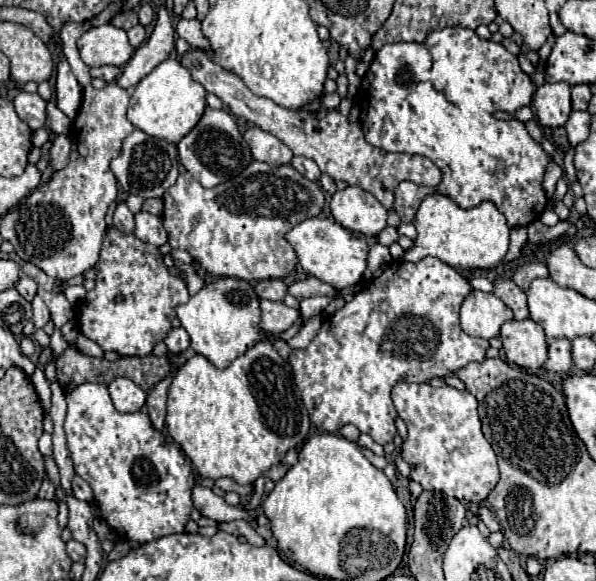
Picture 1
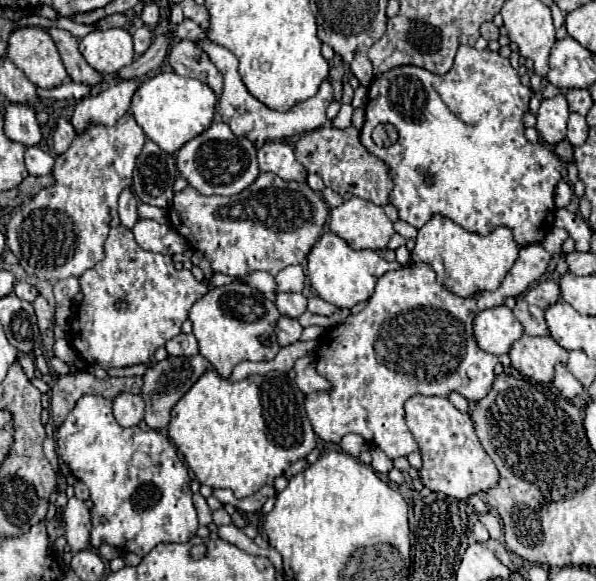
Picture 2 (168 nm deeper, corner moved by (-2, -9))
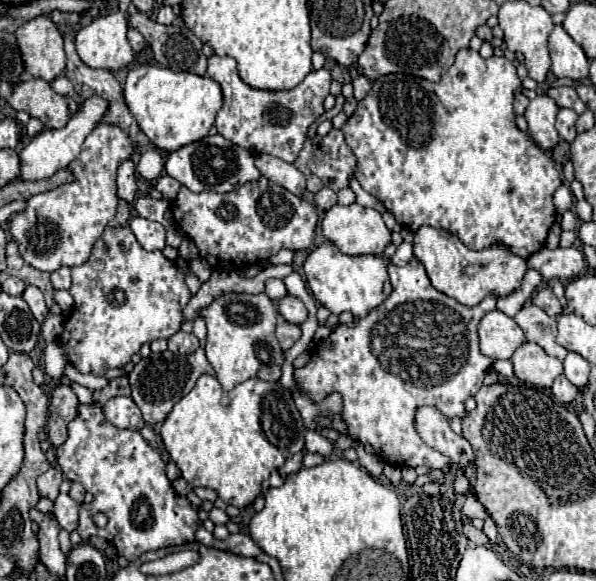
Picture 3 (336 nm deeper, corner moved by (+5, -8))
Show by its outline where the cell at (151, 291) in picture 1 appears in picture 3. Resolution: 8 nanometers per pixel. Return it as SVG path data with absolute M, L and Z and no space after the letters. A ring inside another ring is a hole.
M128 225L106 227L102 237L94 243L90 259L84 265L72 267L70 295L74 297L74 307L58 341L66 353L66 359L76 365L78 371L94 375L104 375L106 369L126 365L134 353L140 353L144 343L168 339L178 333L184 319L182 309L192 297L184 275L174 267L174 263L168 261L162 251L144 251Z

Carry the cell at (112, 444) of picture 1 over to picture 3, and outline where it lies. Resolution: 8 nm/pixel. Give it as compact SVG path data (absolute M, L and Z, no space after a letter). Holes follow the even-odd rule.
M80 403L78 415L68 425L68 439L64 445L56 449L56 461L70 481L78 481L84 485L86 491L94 495L94 501L80 507L80 525L78 533L84 541L88 541L92 535L98 535L106 539L108 543L114 543L118 549L118 555L126 557L128 561L136 561L142 553L150 549L170 547L170 545L182 545L188 541L194 541L194 533L198 529L198 513L192 507L188 499L182 499L176 495L172 481L166 477L166 463L156 447L152 447L138 431L130 429L118 429L110 425L100 409L98 403ZM102 511L108 517L108 525L104 529L98 529L92 523L92 515Z

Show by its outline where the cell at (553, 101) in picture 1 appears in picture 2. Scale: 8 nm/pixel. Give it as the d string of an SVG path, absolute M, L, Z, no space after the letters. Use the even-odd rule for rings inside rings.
M559 94L555 98L547 98L541 102L535 128L547 144L555 146L557 142L561 142L565 138L567 118L569 118L567 102L565 102L565 96Z

